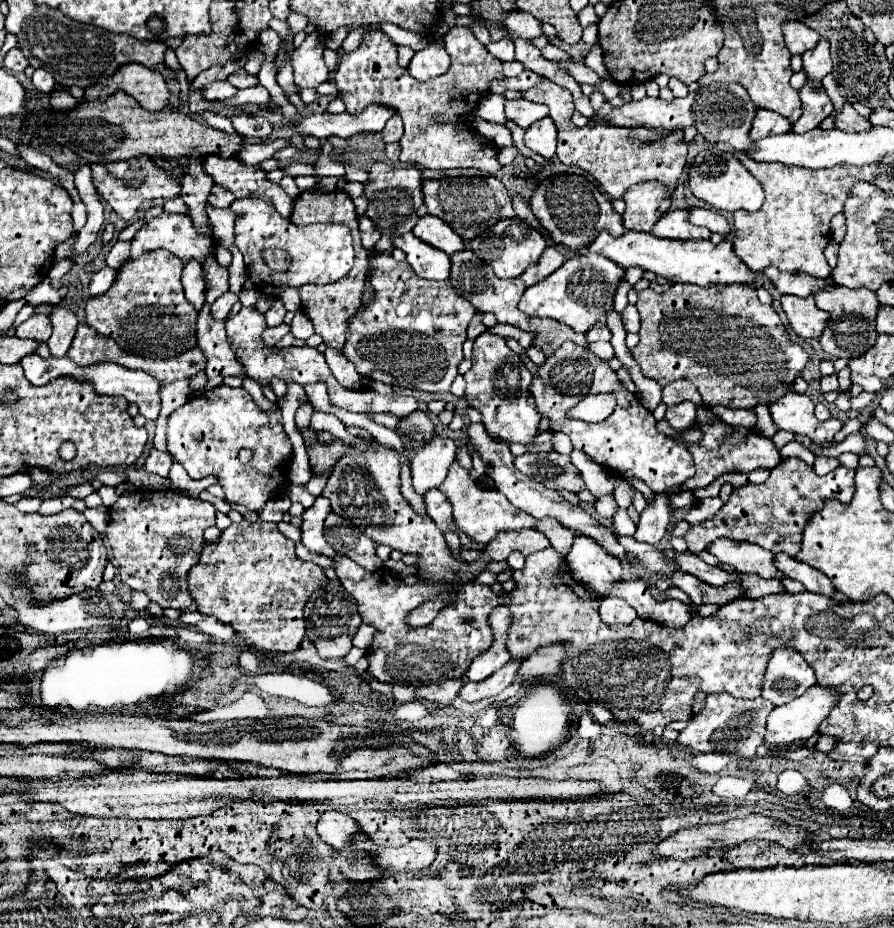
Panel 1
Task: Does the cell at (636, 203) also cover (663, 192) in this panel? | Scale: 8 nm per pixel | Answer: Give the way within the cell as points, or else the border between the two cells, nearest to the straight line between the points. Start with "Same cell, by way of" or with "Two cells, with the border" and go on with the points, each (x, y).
Same cell, by way of (649, 195)

